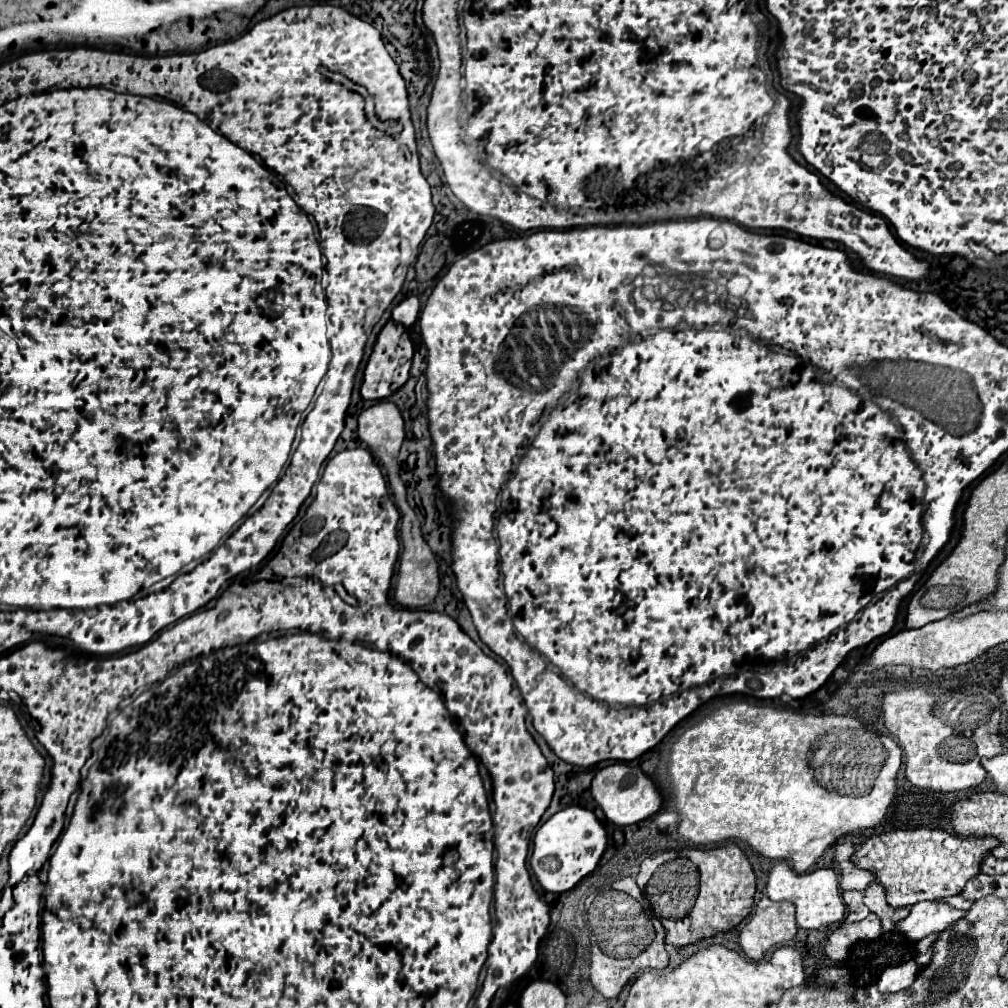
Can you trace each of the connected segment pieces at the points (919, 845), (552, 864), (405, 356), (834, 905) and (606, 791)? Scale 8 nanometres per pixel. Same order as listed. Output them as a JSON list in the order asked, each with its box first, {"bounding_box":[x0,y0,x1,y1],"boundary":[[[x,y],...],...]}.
[{"bounding_box":[851,829,997,907],"boundary":[[[895,829],[867,837],[865,843],[855,849],[851,861],[857,867],[875,873],[877,881],[885,887],[887,903],[893,907],[905,907],[925,899],[935,901],[961,893],[963,885],[979,873],[979,857],[987,855],[989,849],[997,845],[993,837],[963,837],[955,851],[951,851],[945,843],[949,837],[951,835],[941,829]]]},{"bounding_box":[533,805,607,893],"boundary":[[[577,805],[557,811],[535,833],[533,839],[533,875],[537,883],[551,893],[565,893],[573,889],[585,875],[589,875],[607,845],[607,835],[597,817]]]},{"bounding_box":[361,321,413,399],"boundary":[[[389,321],[373,347],[373,353],[365,365],[363,371],[363,383],[361,383],[361,397],[363,399],[385,399],[389,395],[393,395],[399,387],[405,385],[407,377],[409,377],[409,369],[411,369],[411,359],[413,359],[413,345],[411,339],[407,335],[407,331],[397,325],[395,321]]]},{"bounding_box":[767,861,845,929],"boundary":[[[777,861],[767,879],[767,897],[771,901],[791,901],[797,907],[797,927],[819,929],[835,921],[841,921],[845,915],[845,903],[841,897],[839,881],[833,869],[817,869],[799,875],[787,861]]]},{"bounding_box":[591,763,661,825],"boundary":[[[623,763],[607,765],[595,773],[591,783],[591,797],[599,803],[605,817],[615,825],[633,825],[661,809],[661,795],[653,781],[647,779],[639,767],[629,767]]]}]

